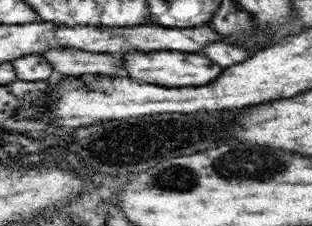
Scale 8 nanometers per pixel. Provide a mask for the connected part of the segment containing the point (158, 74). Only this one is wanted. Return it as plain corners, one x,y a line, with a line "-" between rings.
131,52
123,56
123,64
131,78
159,86
205,86
221,74
221,68
207,56
185,52

